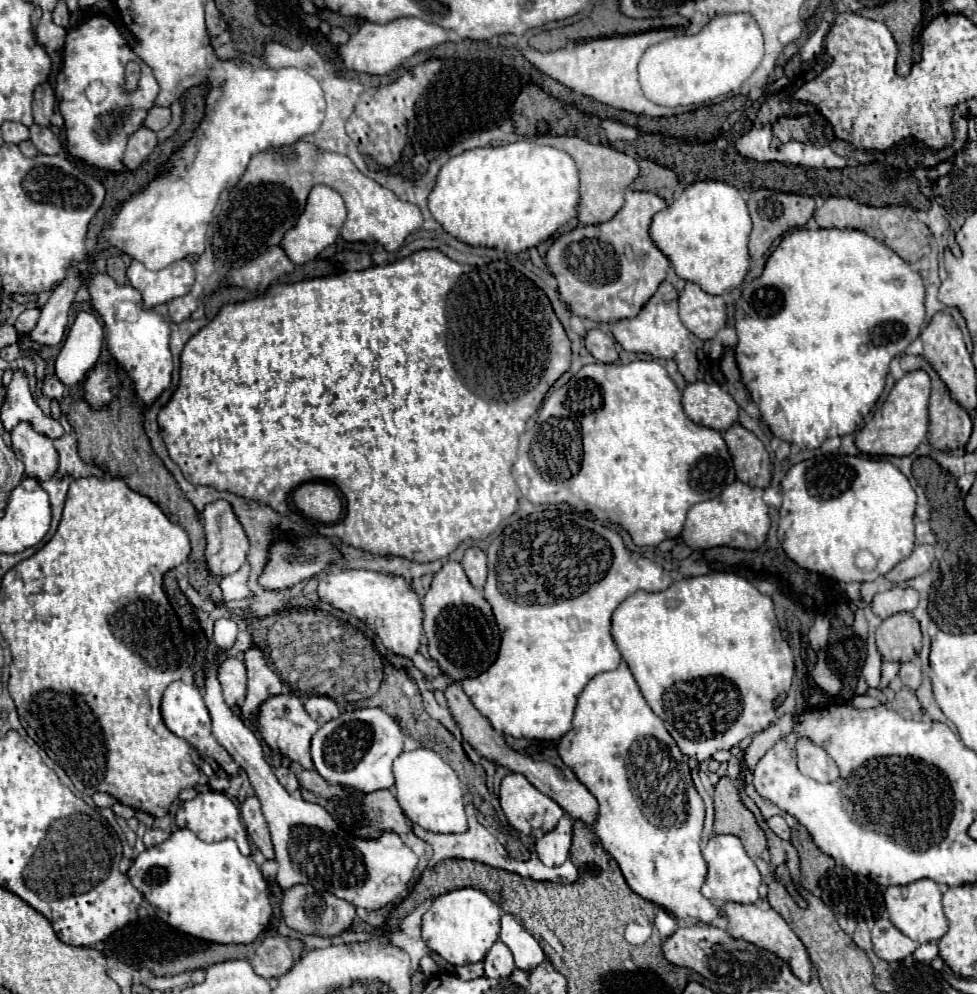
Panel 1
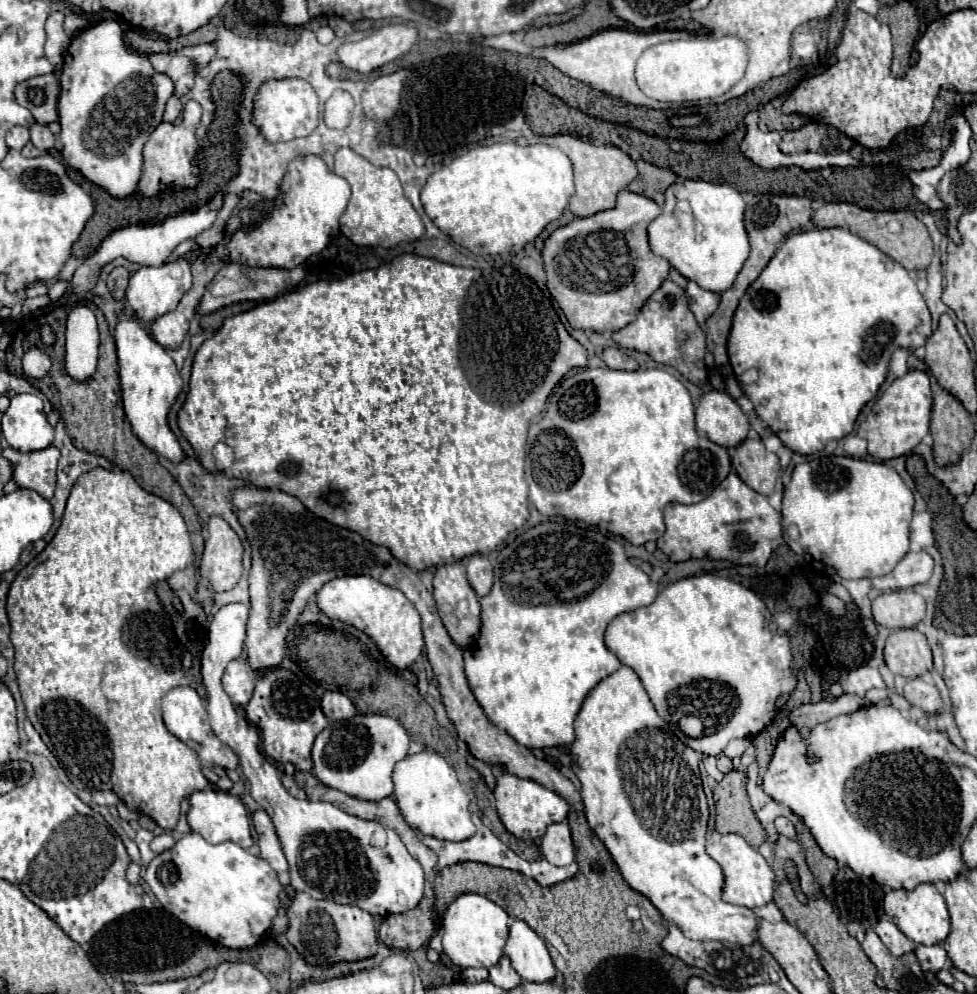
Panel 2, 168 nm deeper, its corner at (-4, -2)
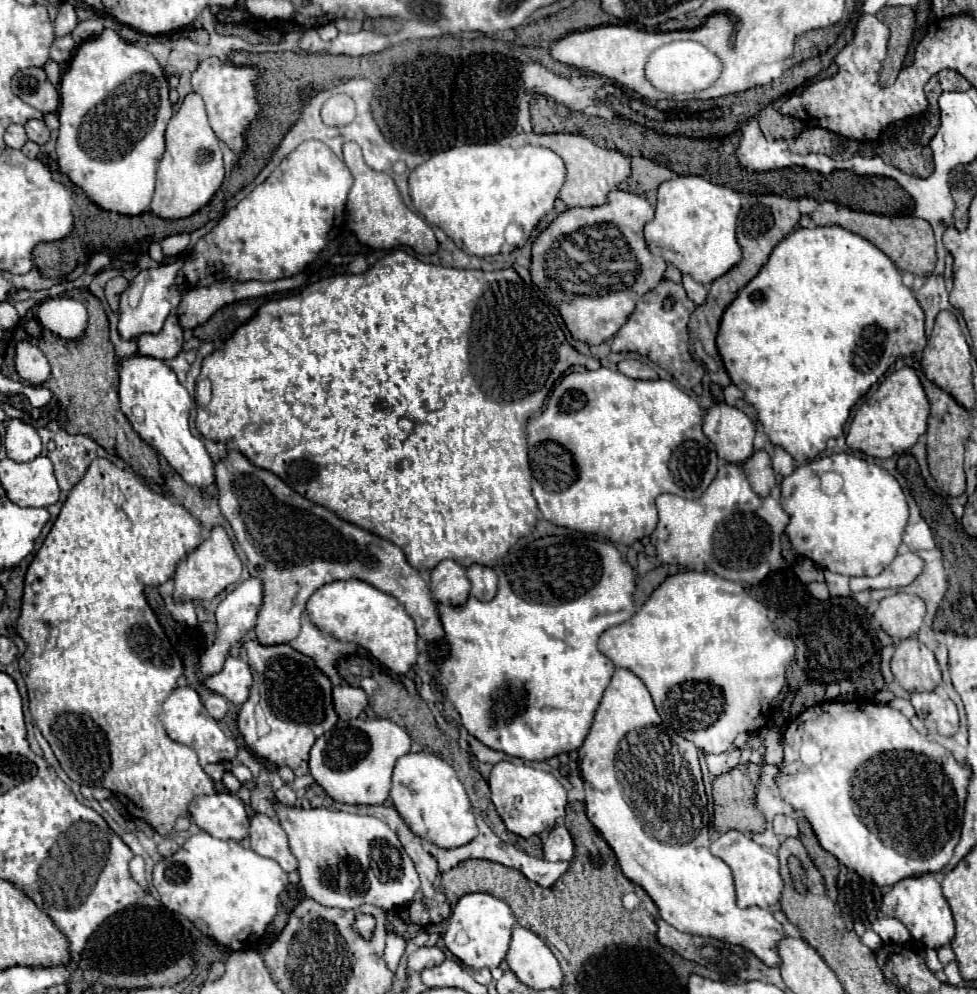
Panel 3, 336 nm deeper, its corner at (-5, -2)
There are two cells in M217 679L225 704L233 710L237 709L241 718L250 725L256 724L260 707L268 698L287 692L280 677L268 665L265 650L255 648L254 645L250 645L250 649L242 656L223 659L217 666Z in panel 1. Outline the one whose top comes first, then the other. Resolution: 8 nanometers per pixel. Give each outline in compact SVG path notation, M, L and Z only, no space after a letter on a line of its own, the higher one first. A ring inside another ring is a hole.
M250 645L250 649L242 654L242 658L247 669L247 694L237 712L244 721L254 725L264 702L287 692L287 688L268 665L265 650Z
M242 656L223 659L217 666L224 702L233 710L241 707L247 694L247 669Z

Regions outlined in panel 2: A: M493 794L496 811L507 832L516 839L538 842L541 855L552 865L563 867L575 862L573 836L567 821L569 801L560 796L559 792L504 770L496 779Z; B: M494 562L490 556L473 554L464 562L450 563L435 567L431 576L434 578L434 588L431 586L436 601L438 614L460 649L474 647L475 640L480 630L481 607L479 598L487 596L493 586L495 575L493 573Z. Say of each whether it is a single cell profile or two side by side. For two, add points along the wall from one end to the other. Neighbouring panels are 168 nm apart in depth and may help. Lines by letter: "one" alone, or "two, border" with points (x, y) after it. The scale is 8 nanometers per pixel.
A: two, border (566, 821), (552, 823), (546, 829), (539, 842)
B: two, border (464, 562), (467, 581), (479, 597)

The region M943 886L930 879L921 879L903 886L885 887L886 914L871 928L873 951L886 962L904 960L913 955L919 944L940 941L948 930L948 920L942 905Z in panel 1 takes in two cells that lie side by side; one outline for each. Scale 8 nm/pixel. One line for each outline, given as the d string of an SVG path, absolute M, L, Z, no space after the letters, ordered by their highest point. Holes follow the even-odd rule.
M921 879L903 886L885 887L886 914L889 920L904 934L916 943L940 941L948 930L948 920L942 905L943 886L930 879Z
M887 914L879 917L871 928L873 951L886 962L904 960L913 955L919 943L905 936L892 924Z

